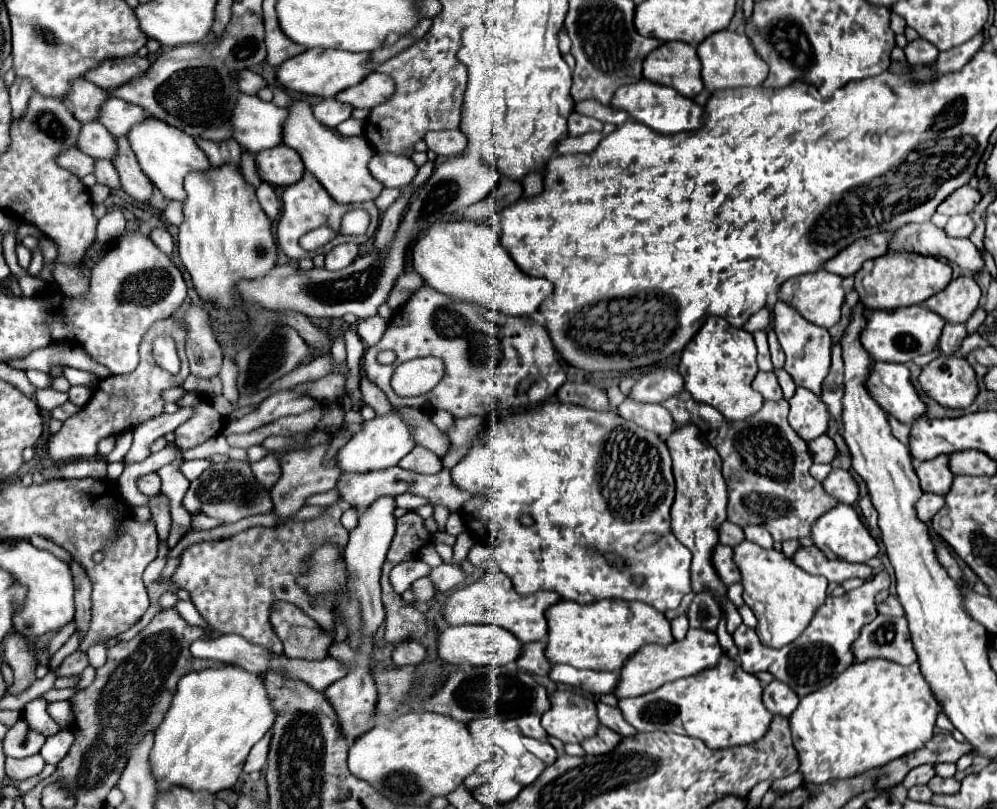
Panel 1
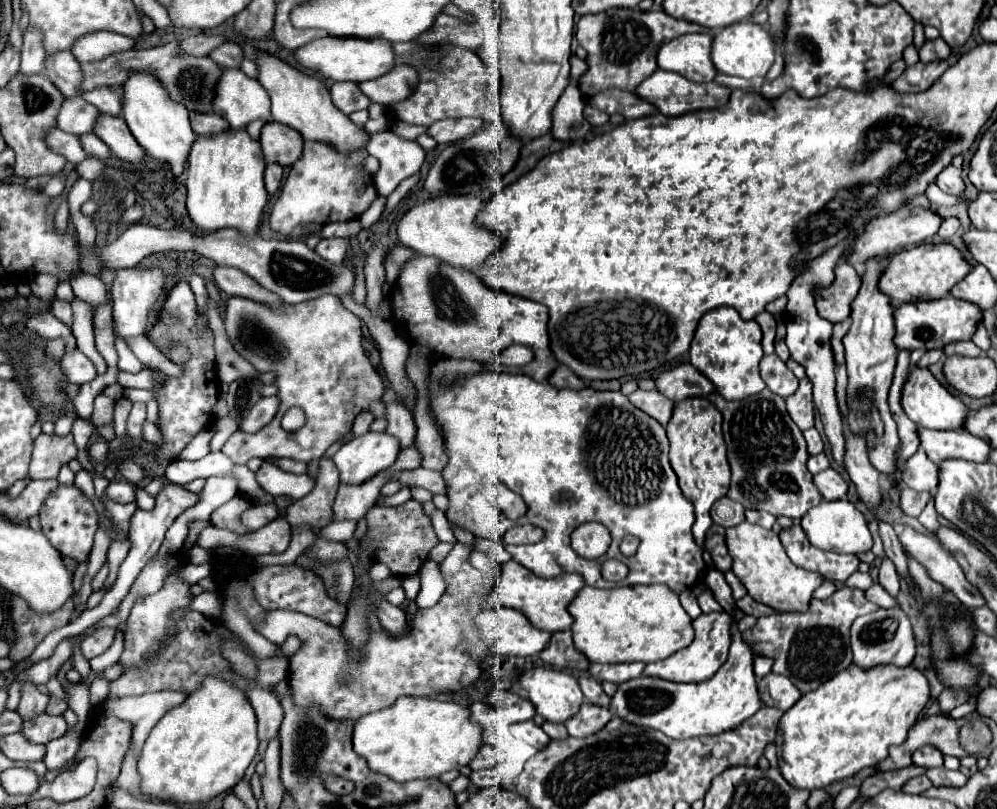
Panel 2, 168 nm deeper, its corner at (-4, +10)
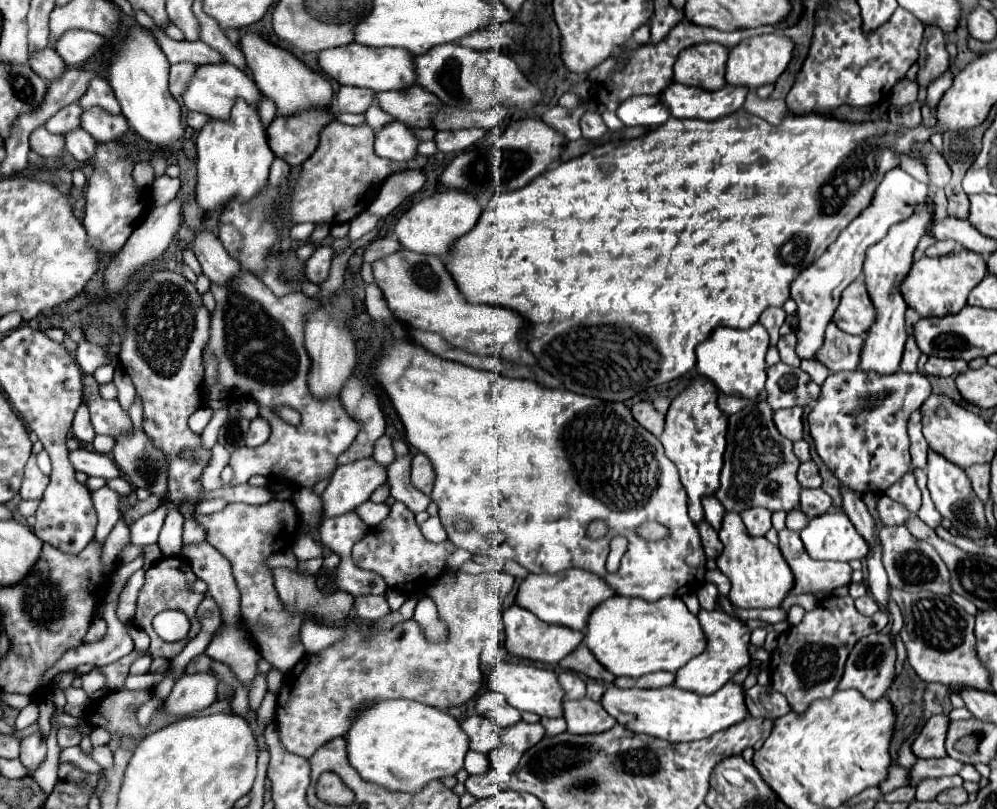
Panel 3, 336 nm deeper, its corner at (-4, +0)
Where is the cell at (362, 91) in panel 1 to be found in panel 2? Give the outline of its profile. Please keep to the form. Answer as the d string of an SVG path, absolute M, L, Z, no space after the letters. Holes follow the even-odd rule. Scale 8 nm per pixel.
M399 64L399 66L393 66L393 70L389 70L381 78L361 82L359 90L363 94L367 94L367 98L371 102L389 106L391 102L399 102L401 98L407 98L407 94L411 94L411 90L413 90L415 82L417 82L415 70L411 66L407 68L407 64ZM407 78L409 78L409 86L407 86Z

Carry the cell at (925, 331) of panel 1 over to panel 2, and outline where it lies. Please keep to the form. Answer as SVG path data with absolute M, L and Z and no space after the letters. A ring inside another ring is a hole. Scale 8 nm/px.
M945 296L939 300L923 300L923 302L909 302L895 308L895 346L899 350L931 350L943 348L949 342L969 340L975 332L977 322L981 320L981 310L965 300L957 300L953 296Z

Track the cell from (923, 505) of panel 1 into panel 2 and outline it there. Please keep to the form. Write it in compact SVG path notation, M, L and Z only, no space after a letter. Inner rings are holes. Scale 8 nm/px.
M903 488L899 506L907 516L919 516L927 506L927 502L931 500L931 496L933 496L931 492L915 492L911 488Z

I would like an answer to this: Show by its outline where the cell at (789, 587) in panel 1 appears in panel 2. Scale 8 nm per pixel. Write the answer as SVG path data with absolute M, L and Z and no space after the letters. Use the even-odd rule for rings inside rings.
M741 522L739 526L727 530L727 546L733 558L733 572L755 602L761 602L775 612L807 612L813 592L823 584L823 576L795 566L785 554L783 544L773 530Z

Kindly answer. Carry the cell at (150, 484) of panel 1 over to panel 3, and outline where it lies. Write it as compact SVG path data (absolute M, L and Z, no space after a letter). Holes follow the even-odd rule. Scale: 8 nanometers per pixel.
M77 448L69 452L69 460L77 472L85 472L87 476L101 476L105 480L119 476L119 468L115 466L115 462L109 456L99 454L99 452Z

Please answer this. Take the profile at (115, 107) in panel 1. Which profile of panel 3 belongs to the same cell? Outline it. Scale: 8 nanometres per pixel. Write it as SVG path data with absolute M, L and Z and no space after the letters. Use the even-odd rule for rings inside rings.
M95 76L87 88L87 92L81 96L81 100L77 102L81 108L91 108L91 106L99 106L111 114L119 114L119 102L109 86L109 82L105 78Z

